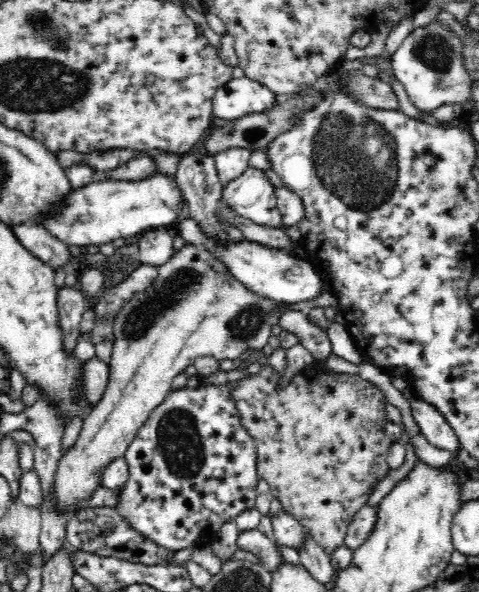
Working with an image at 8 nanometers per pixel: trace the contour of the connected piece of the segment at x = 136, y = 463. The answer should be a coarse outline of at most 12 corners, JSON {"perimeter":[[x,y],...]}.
{"perimeter":[[232,387],[171,390],[125,451],[120,516],[162,548],[256,501]]}

